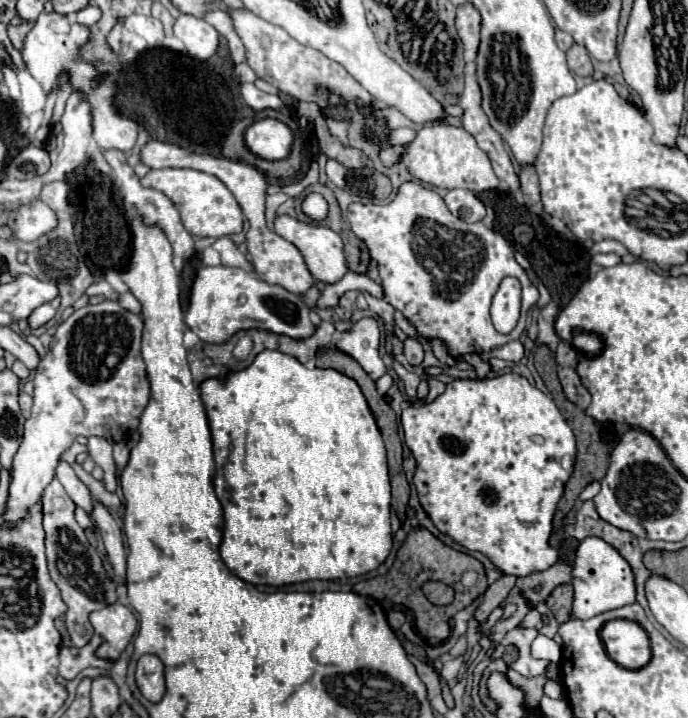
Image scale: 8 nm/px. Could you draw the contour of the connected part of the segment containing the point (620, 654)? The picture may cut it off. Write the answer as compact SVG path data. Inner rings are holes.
M608 621L602 629L602 641L606 645L608 655L626 669L640 669L652 657L650 639L646 631L634 621Z

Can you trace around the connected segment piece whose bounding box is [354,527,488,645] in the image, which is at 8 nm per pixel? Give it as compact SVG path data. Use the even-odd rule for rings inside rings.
M420 527L420 529L414 529L414 531L408 533L408 539L398 549L396 561L392 563L392 567L388 569L388 573L384 577L380 575L380 577L374 577L374 579L368 579L368 581L360 581L360 583L354 585L354 591L360 593L360 595L370 595L378 601L388 599L392 603L408 607L416 617L416 629L420 631L420 635L426 637L430 645L438 645L438 643L444 641L444 639L440 639L440 619L450 621L450 617L454 617L460 609L468 607L478 595L482 595L486 591L486 587L488 587L486 573L484 573L484 567L478 559L474 559L472 555L450 549L440 539L436 539L430 531ZM466 571L474 571L478 575L476 583L470 585L470 587L462 585L462 577L464 577ZM426 581L444 581L446 585L450 585L456 591L454 603L450 603L446 607L432 605L422 593L422 585Z

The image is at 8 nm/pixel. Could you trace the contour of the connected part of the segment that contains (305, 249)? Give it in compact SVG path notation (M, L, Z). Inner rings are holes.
M280 215L280 217L276 217L274 231L280 237L284 237L286 241L290 241L302 253L302 257L304 257L304 261L308 265L308 271L312 273L312 277L316 281L332 285L332 283L338 283L348 273L342 239L332 229L328 229L324 225L314 225L314 223L302 223L302 221L298 221L294 217L288 217L288 215Z

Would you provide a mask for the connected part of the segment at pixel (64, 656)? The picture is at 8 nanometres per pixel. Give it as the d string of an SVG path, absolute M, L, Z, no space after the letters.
M94 635L84 647L62 647L60 649L60 665L58 671L64 679L74 679L82 669L90 665L100 665L100 661L94 657L94 649L102 643L102 637Z

